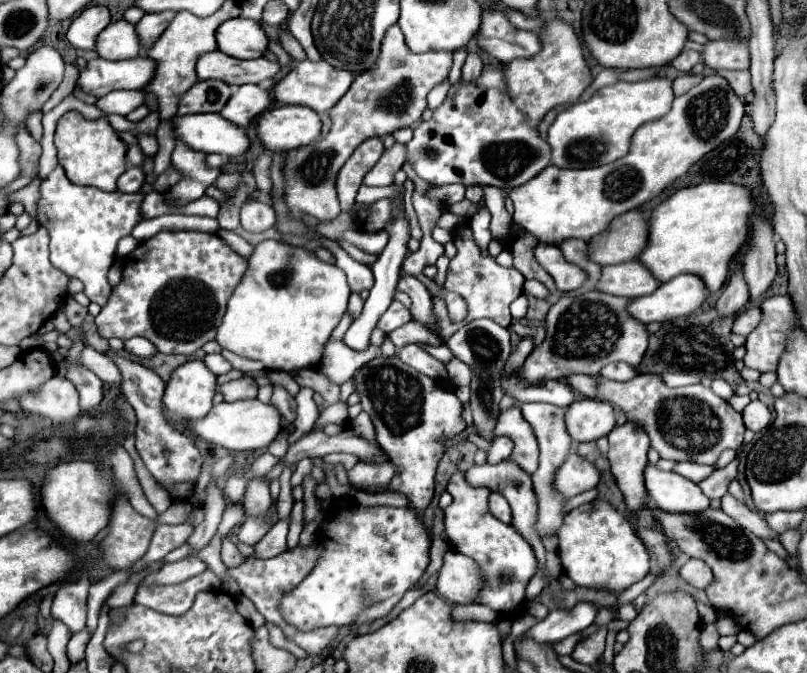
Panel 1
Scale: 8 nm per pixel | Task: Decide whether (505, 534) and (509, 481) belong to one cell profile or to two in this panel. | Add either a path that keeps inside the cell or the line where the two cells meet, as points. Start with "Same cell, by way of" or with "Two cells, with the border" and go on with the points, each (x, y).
Two cells, with the border (512, 524), (514, 524), (517, 527), (517, 530), (530, 542), (530, 545), (536, 552), (539, 570)

